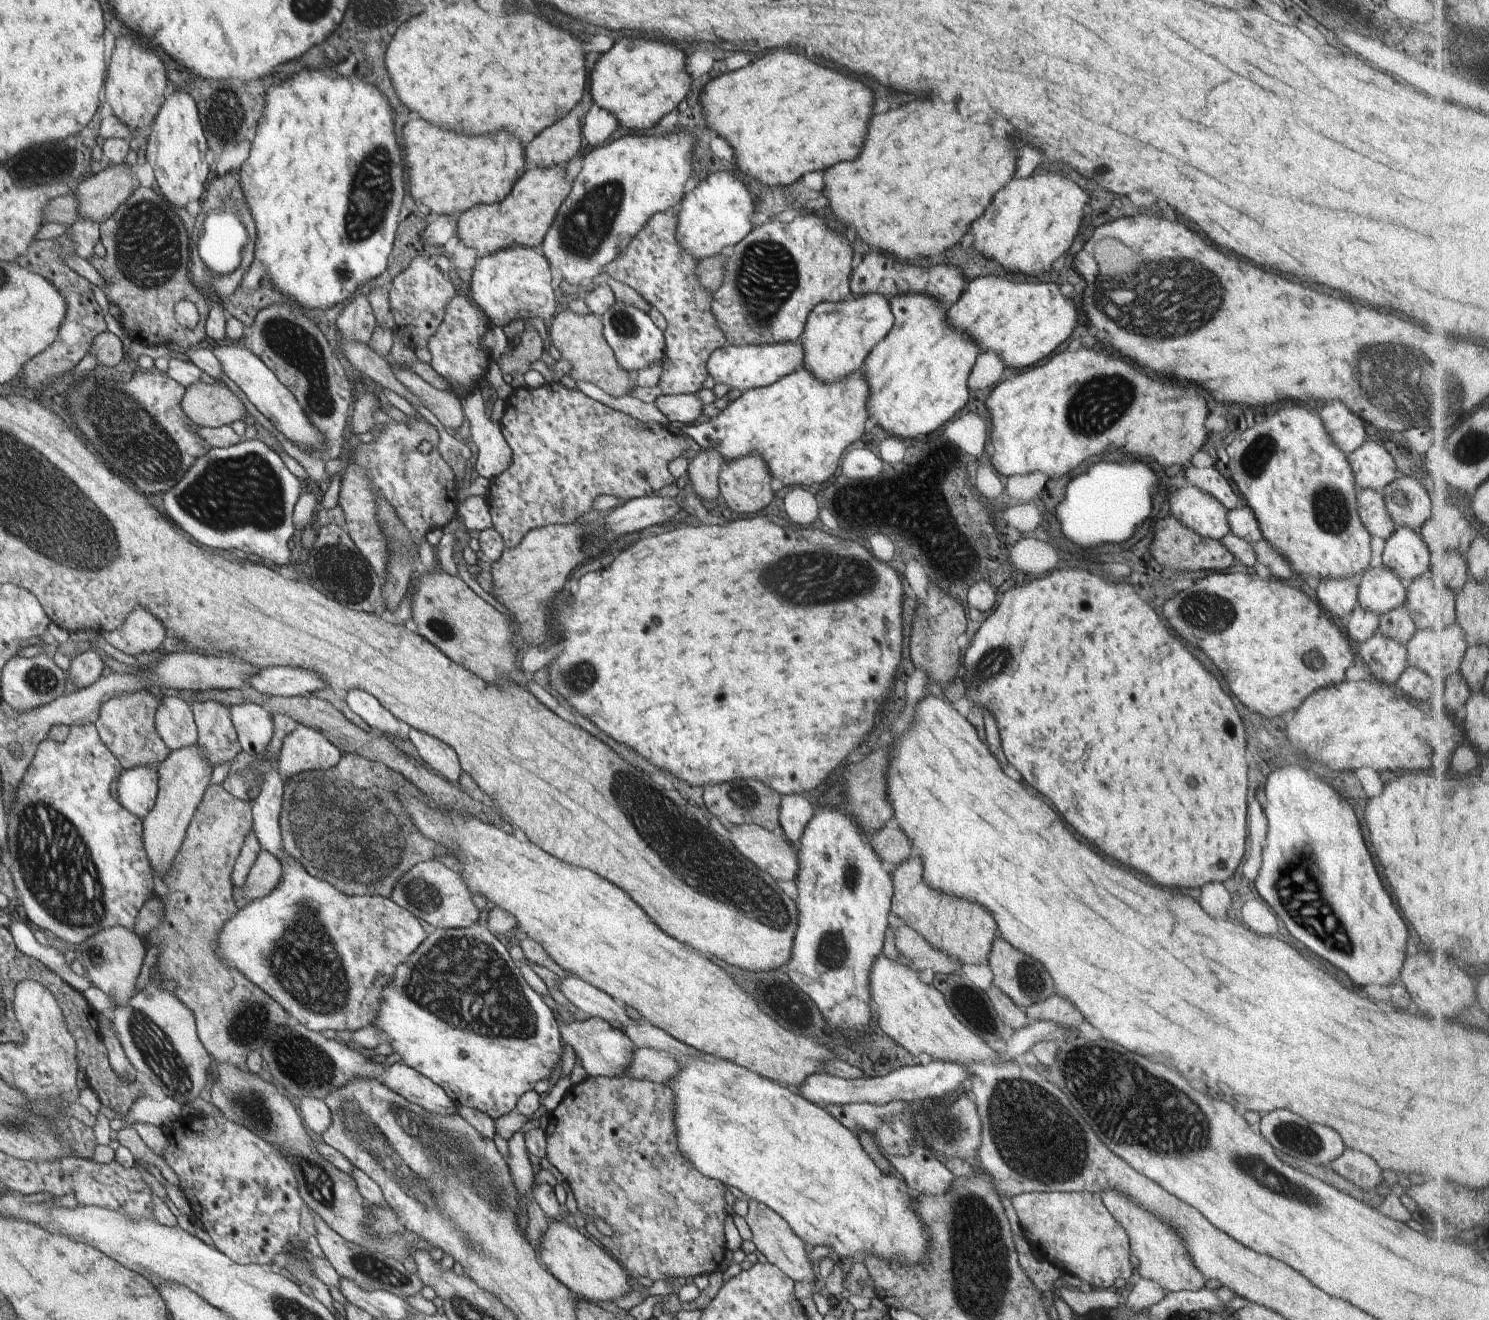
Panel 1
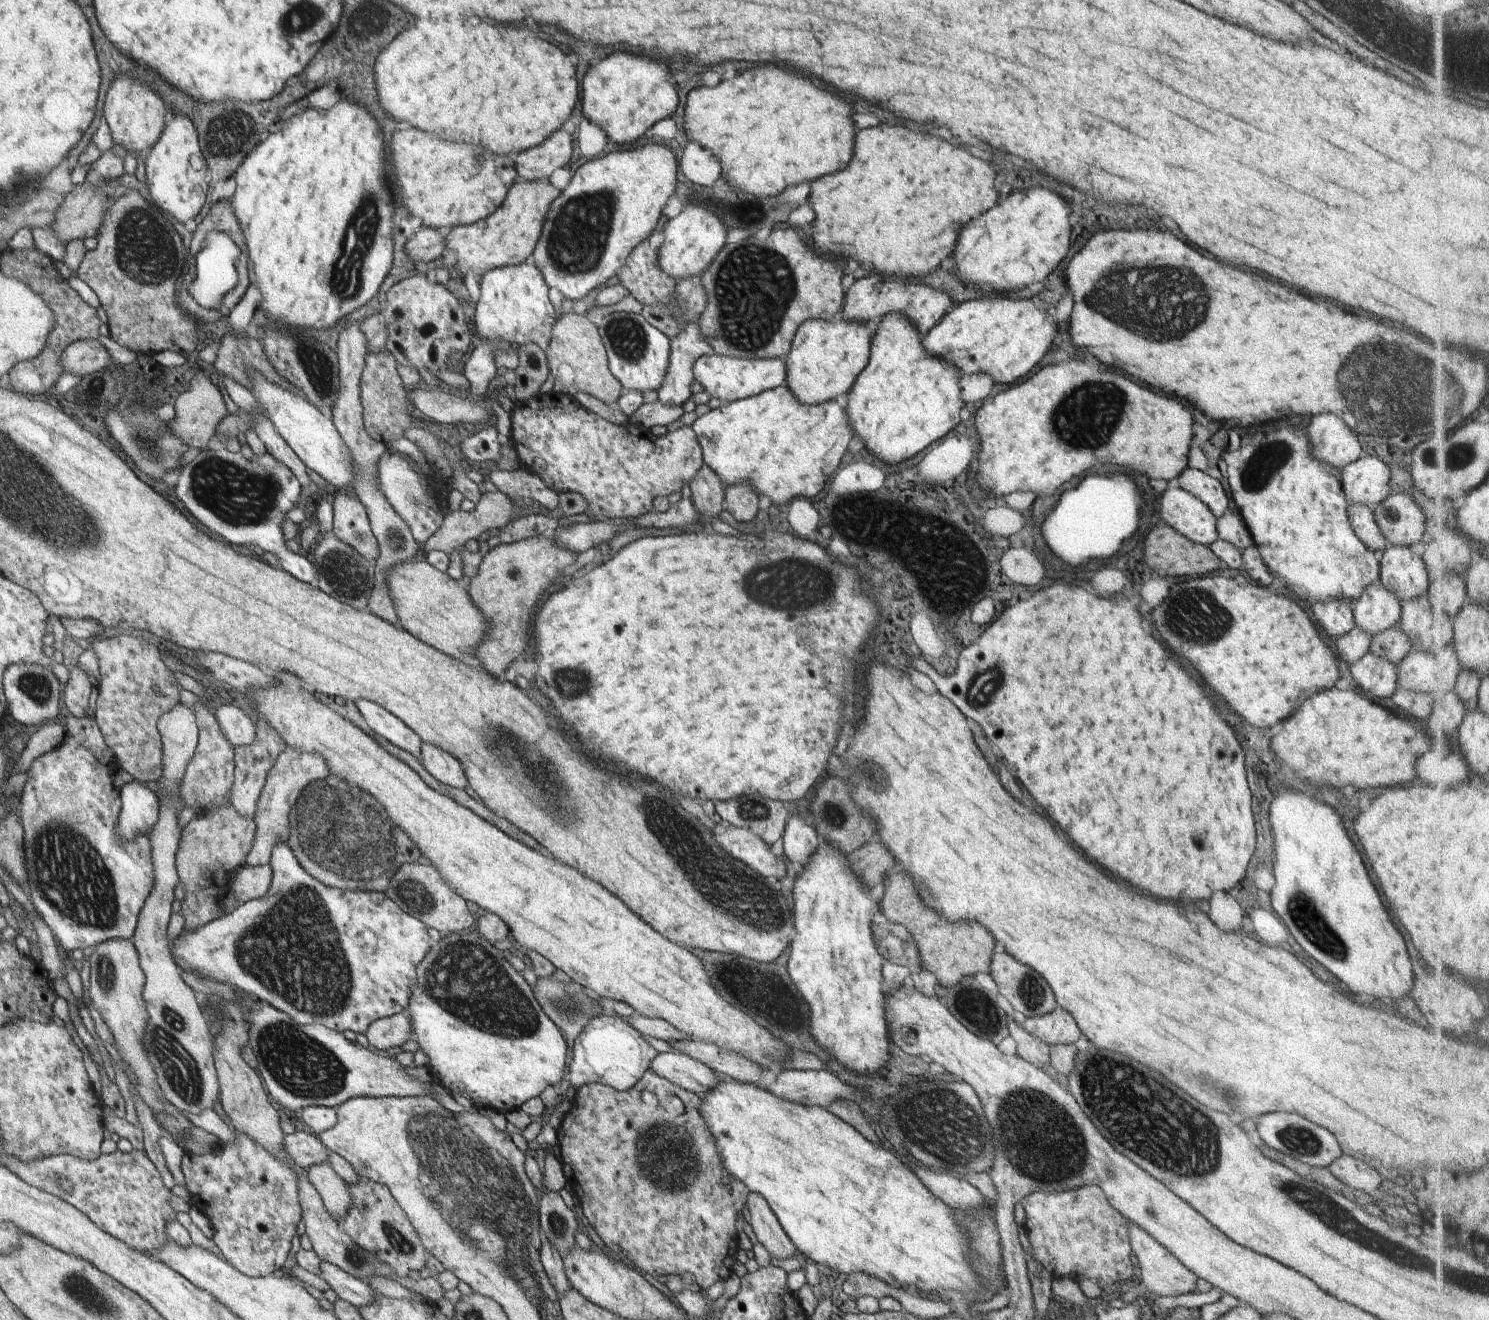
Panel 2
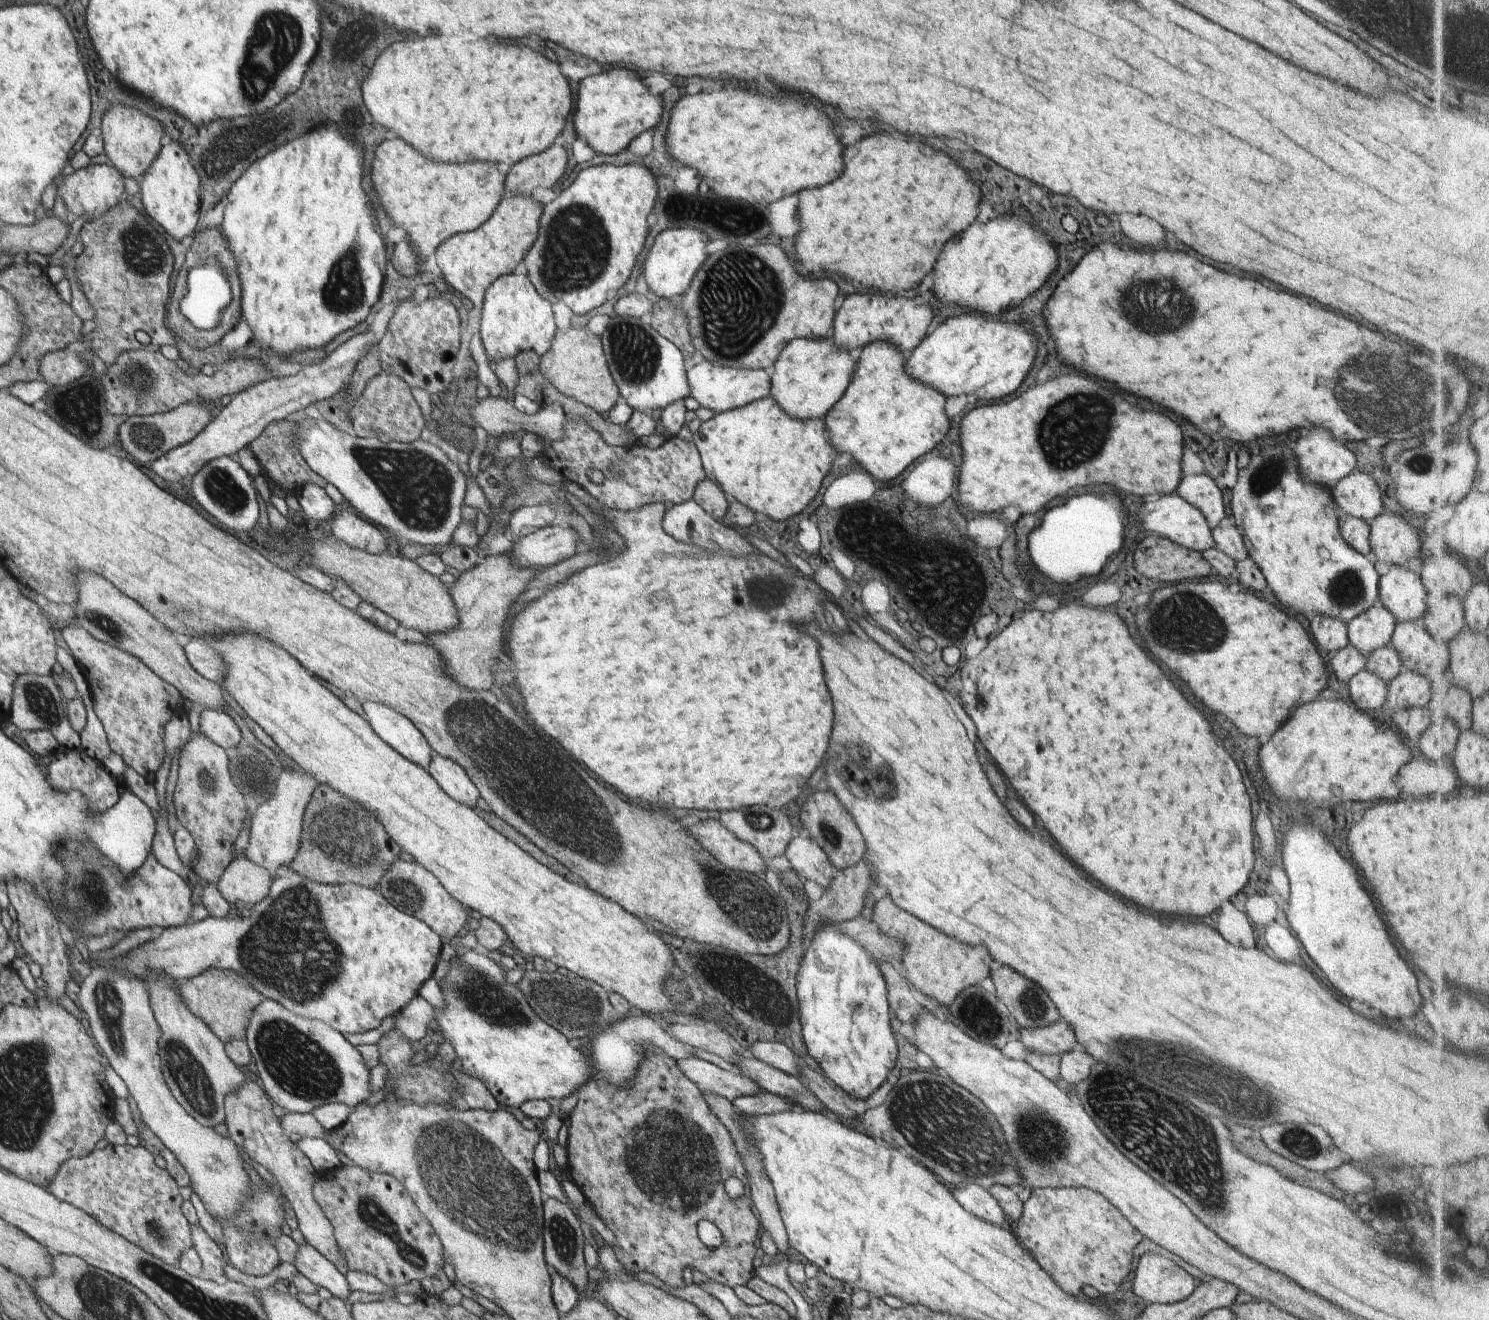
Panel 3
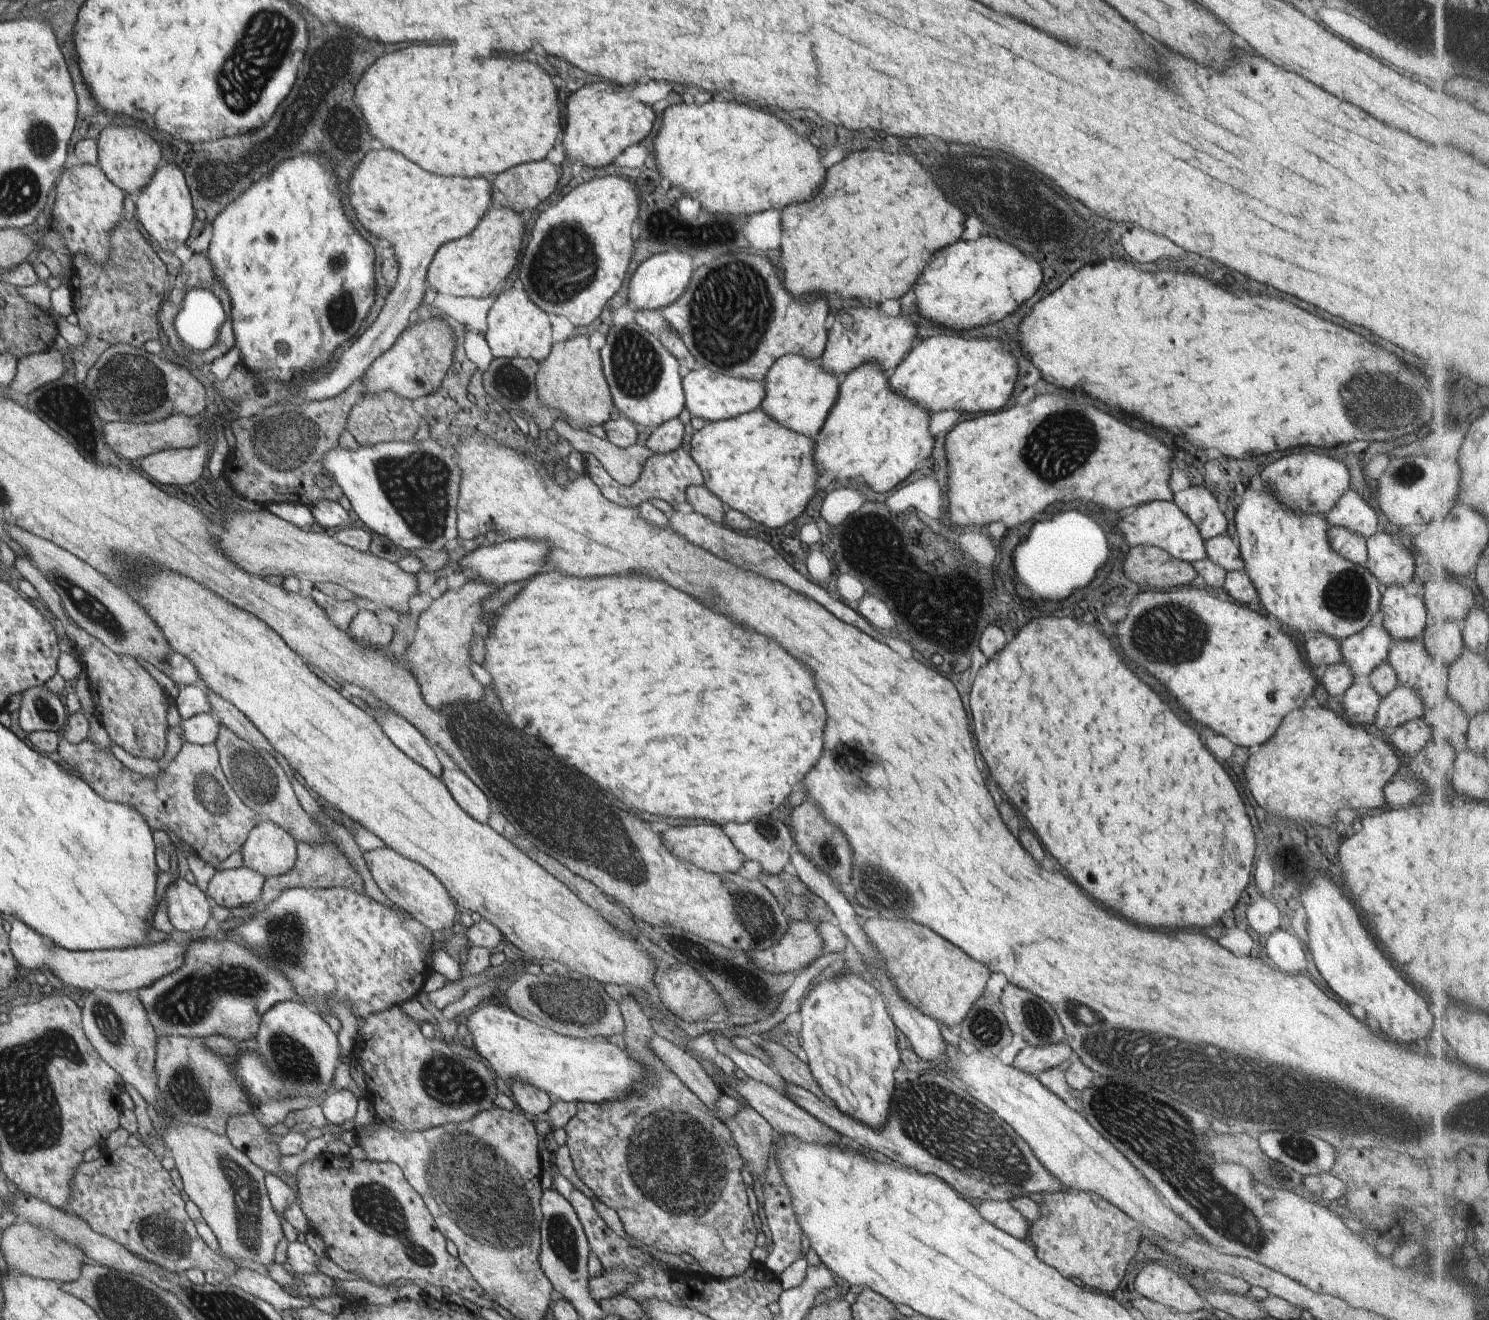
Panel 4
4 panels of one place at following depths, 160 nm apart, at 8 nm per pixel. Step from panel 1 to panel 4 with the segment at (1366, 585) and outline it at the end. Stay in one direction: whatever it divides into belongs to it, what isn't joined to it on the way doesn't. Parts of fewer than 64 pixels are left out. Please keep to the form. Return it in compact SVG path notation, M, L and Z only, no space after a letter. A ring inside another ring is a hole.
M1376 618L1363 631L1339 643L1343 663L1350 669L1355 680L1367 680L1374 669L1386 662L1393 638Z

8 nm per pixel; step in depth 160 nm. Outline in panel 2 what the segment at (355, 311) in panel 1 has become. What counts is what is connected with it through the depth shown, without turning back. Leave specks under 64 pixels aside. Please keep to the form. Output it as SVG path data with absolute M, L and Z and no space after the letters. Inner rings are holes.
M352 323L339 335L337 342L337 357L339 358L339 391L333 406L333 419L340 437L347 443L353 461L355 462L354 494L362 501L369 516L371 531L379 542L379 557L375 560L375 585L370 595L367 610L383 618L392 626L400 626L394 605L389 595L385 570L394 567L414 556L420 549L420 544L412 536L407 522L388 504L386 497L379 491L375 481L379 456L388 448L385 443L373 439L366 430L363 421L363 406L361 403L361 376L365 367L367 355L367 339L360 323Z

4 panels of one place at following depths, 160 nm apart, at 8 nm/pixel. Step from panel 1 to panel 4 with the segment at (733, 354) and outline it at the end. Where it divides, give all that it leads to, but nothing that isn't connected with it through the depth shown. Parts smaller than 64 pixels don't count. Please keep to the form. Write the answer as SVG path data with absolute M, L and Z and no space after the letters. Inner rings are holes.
M697 366L694 370L682 374L686 408L692 417L702 418L706 422L716 422L734 418L760 408L765 397L765 382L734 378L712 372L706 367Z

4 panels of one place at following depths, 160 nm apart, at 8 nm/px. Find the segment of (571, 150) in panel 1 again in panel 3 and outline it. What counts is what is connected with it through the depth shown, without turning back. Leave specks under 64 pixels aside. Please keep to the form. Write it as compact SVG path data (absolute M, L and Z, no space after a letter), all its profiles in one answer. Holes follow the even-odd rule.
M560 144L543 153L526 157L508 167L504 181L508 194L530 195L536 188L552 188L566 172L568 156Z

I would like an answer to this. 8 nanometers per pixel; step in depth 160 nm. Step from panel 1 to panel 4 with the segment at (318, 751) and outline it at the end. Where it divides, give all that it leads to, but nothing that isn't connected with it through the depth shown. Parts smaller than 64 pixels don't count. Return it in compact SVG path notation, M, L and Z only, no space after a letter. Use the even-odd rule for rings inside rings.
M261 814L258 821L259 824L250 830L240 851L243 866L255 870L266 880L287 873L295 865L298 860L298 843L287 830L269 818L265 818L264 814Z

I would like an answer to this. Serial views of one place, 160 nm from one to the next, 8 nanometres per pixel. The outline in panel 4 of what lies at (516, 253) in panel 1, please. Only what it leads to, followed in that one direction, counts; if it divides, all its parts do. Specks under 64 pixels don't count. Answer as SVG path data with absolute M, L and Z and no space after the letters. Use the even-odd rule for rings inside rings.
M511 288L496 294L487 315L488 330L484 334L486 342L495 358L522 357L542 362L550 352L552 326L547 311L543 311L525 293L525 290Z

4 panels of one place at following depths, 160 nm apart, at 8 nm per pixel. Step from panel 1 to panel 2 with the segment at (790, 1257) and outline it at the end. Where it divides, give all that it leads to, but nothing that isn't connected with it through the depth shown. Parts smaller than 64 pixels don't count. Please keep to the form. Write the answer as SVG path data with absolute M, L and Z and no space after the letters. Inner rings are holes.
M750 1192L745 1201L750 1213L752 1230L760 1244L764 1245L772 1257L794 1257L797 1248L784 1232L774 1211L770 1208L769 1202L757 1192Z

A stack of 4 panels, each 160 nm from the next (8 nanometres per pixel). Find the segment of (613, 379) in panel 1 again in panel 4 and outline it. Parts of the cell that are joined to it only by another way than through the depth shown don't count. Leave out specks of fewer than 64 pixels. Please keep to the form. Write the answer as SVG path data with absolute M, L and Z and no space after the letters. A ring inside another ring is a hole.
M579 335L556 343L552 349L551 356L540 362L538 372L535 374L537 397L541 405L543 407L562 411L563 418L558 418L558 420L566 419L566 422L575 429L586 429L589 426L604 424L606 421L610 420L612 408L615 406L610 387L608 386L603 371L601 356L599 352L592 352L588 345L588 339L588 336Z

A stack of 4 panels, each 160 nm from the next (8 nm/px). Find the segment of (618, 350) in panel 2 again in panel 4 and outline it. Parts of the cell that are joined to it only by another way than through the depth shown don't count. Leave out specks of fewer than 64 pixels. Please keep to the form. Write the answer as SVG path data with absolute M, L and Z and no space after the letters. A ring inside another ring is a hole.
M636 321L622 328L612 326L599 354L613 403L632 424L641 429L658 428L680 416L686 406L682 382L684 371L657 335L644 330Z

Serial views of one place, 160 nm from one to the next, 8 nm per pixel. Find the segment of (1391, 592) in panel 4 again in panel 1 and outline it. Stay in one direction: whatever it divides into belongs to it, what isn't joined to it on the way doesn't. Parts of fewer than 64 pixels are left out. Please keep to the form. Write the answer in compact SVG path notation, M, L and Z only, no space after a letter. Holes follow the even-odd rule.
M1398 527L1385 540L1383 566L1389 568L1406 586L1429 570L1431 552L1421 535Z

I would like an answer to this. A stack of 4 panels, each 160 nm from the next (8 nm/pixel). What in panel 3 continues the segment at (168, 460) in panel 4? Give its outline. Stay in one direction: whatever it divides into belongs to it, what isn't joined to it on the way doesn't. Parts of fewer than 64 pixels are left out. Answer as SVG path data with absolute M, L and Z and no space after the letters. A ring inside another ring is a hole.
M395 137L385 140L374 152L374 164L372 164L372 186L378 194L378 200L388 214L386 220L393 222L394 226L401 226L406 230L409 244L415 250L417 258L417 270L419 275L426 275L424 267L428 258L436 252L436 249L455 234L467 233L482 226L495 212L500 200L503 200L502 184L506 181L496 165L485 162L465 162L456 164L435 163L424 157L403 139ZM366 330L349 338L345 343L330 353L319 363L304 366L297 374L270 377L246 387L236 393L230 402L222 407L200 434L183 444L170 449L156 461L151 461L151 468L166 482L181 484L182 480L192 478L205 464L220 457L232 457L238 450L249 444L270 424L290 416L292 412L311 405L318 400L333 399L349 384L357 364L372 348L376 348L376 336Z

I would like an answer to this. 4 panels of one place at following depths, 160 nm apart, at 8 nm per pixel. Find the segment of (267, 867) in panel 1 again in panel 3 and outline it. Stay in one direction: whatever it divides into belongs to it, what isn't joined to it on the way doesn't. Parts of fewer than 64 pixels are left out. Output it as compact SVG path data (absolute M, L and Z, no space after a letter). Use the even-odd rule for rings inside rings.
M244 856L232 860L215 887L230 905L238 904L246 909L266 898L273 882L274 876L269 870Z

